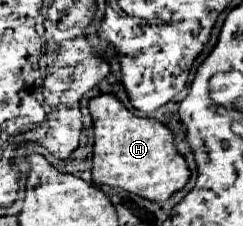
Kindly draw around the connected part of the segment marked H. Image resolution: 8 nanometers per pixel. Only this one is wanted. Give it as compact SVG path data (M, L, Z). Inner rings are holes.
M114 93L92 97L88 111L94 121L92 181L96 185L120 187L150 201L166 201L188 183L188 163L178 153L174 133L164 123L132 115Z

